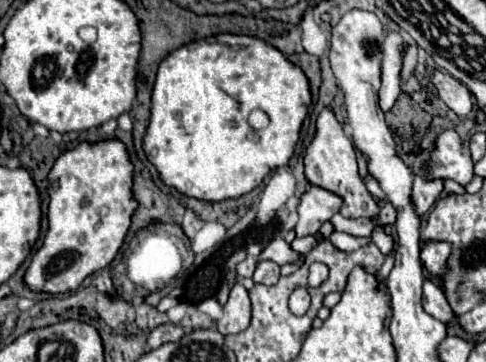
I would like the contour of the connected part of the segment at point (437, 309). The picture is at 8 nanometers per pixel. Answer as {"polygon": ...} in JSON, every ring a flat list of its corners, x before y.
{"polygon":[[424,279,424,293,422,293,422,303,424,309,434,317,440,319,444,323,450,323,454,319,454,313,442,293,442,289,438,289,438,283,434,283,432,279]]}

